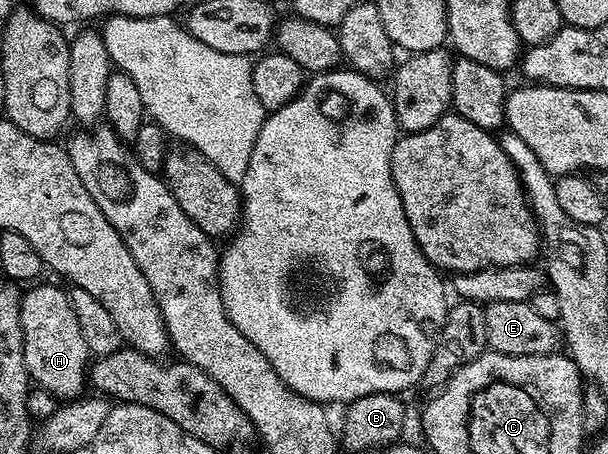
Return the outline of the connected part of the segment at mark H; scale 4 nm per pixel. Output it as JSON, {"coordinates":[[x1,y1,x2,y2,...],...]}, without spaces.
{"coordinates":[[35,284,30,287,31,290,22,295,19,299,21,304,21,328,23,329,23,351,25,352,25,364,27,365,27,373,29,375,30,381,35,382,43,390,48,390,51,394,56,394,57,397,63,398,59,400,75,400,84,393,83,385,86,387,89,382,89,351,87,345,85,344,85,336,81,336,81,324,77,324,77,316,73,312,71,307,71,299,69,297,68,291,66,289,62,290,59,284]]}

